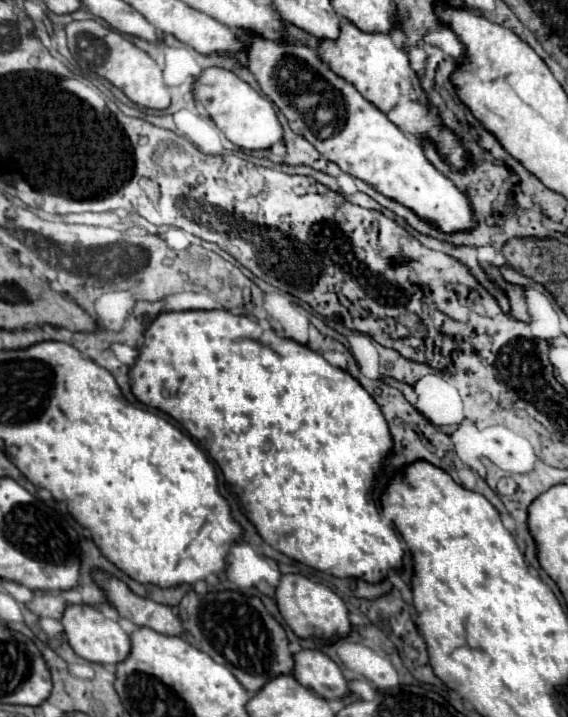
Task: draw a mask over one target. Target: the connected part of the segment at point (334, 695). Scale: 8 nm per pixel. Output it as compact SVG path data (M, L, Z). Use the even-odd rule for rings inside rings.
M300 650L294 654L292 676L308 690L326 700L338 700L348 692L340 668L320 650Z

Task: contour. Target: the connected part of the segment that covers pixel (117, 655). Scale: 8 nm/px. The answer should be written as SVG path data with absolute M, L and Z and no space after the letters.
M68 604L66 612L60 618L64 626L64 636L68 638L68 644L72 650L88 660L98 664L118 664L122 662L130 652L130 636L118 626L118 622L104 618L94 606L88 604Z

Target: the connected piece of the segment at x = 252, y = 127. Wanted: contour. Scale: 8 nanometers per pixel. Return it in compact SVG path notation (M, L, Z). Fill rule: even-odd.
M204 68L202 74L192 84L194 98L204 106L216 126L224 132L224 136L236 144L238 148L258 150L270 148L272 144L282 144L282 126L276 120L276 112L272 110L272 102L250 88L244 80L240 80L234 72L224 68Z

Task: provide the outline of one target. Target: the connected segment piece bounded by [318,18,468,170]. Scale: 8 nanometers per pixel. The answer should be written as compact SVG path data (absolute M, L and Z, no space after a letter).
M342 20L342 32L338 40L322 40L318 46L320 58L344 80L356 86L356 90L370 100L376 108L380 108L390 122L394 122L400 130L416 136L430 138L438 152L452 164L452 168L460 170L468 164L468 156L462 140L442 126L440 118L434 118L428 110L428 96L420 88L416 72L410 68L408 54L398 48L386 34L380 32L362 32L358 26L350 24L350 20Z

